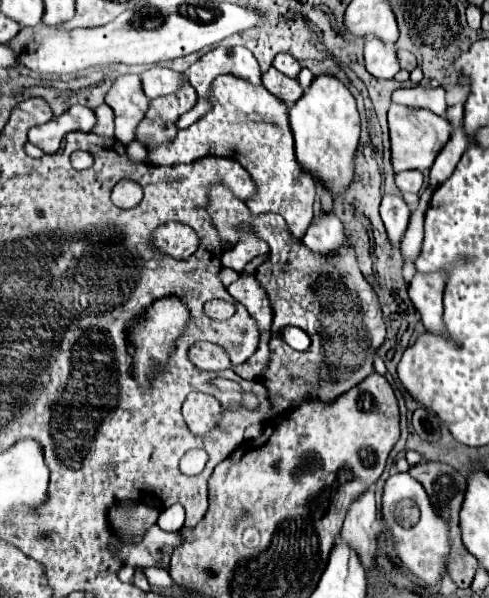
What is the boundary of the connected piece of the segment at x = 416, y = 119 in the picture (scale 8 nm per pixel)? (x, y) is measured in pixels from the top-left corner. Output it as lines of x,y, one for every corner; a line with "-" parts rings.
391,105
389,107
389,131
391,131
391,161
393,171
407,171
417,169
425,171
433,165
435,157
443,149
443,145
449,141
451,125
447,119
425,111
425,109
409,109
403,105

